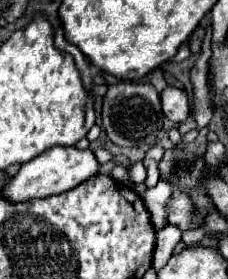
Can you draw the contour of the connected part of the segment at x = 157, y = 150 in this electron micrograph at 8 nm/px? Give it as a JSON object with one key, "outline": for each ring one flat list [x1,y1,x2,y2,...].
{"outline":[[152,146,152,148,144,154,144,158,142,158,142,164,144,164,144,168,146,168,146,180,144,180,144,184,146,184,148,188,154,188,156,182,158,182,158,178,160,178,160,174,158,174,158,162,160,162,160,158,162,158,162,152,164,152,162,146]]}

